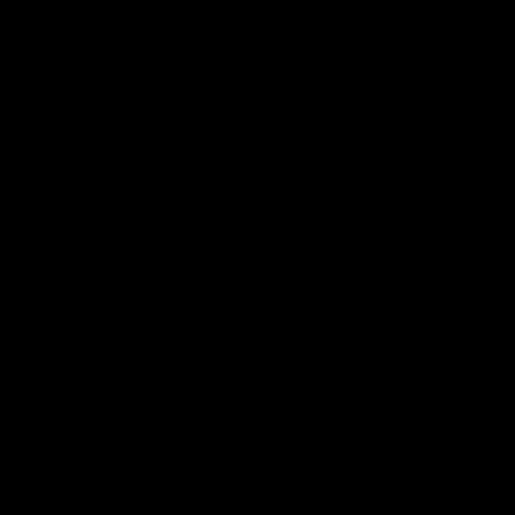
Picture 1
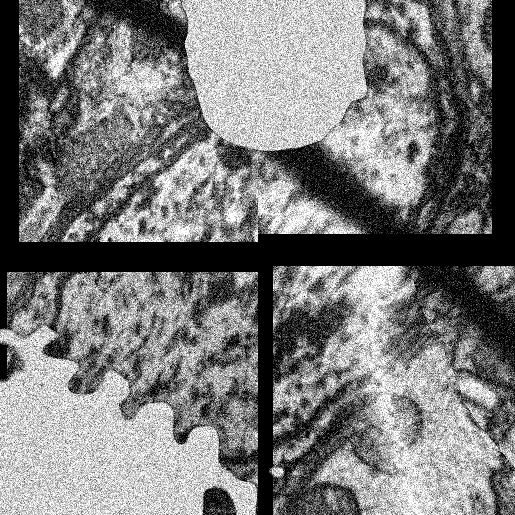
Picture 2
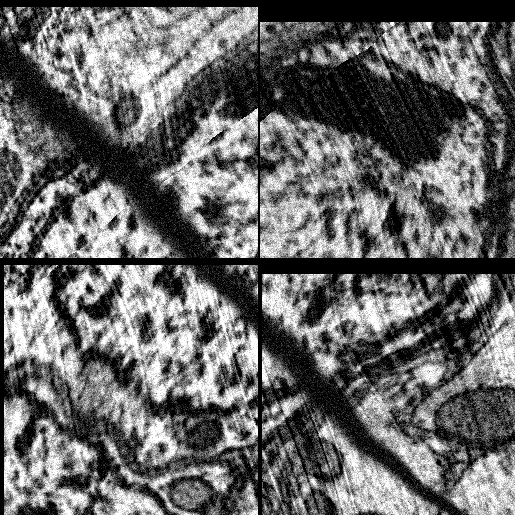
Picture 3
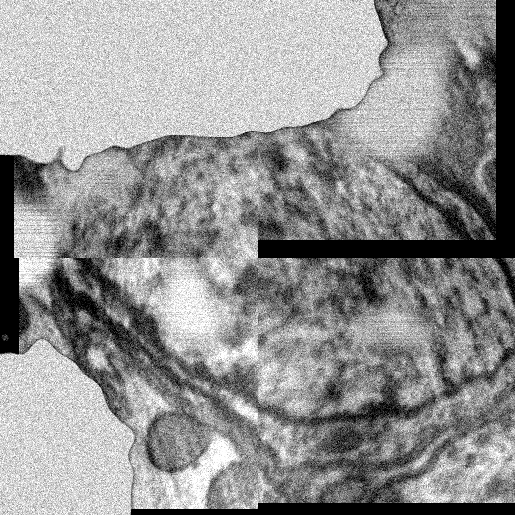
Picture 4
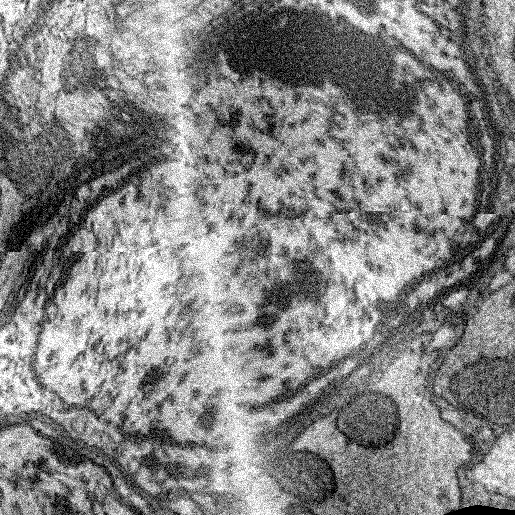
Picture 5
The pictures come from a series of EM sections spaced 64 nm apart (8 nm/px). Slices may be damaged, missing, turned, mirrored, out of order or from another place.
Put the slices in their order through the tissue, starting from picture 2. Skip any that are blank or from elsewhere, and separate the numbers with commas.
2, 5, 4, 3

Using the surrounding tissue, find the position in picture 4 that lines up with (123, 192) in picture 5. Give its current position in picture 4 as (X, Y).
(367, 160)

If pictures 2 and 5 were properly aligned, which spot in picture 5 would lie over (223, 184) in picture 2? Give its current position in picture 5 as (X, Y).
(158, 231)

